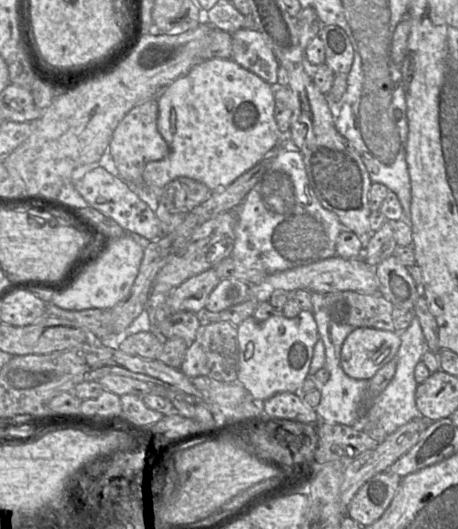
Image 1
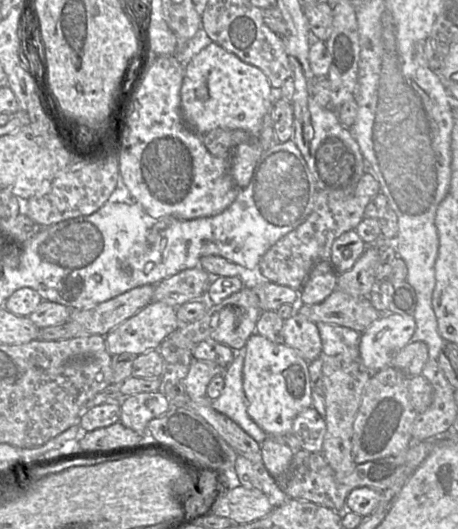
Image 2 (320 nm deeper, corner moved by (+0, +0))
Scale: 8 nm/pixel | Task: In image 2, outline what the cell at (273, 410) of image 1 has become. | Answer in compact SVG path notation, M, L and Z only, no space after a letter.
M311 406L302 410L293 419L291 433L298 440L300 449L321 453L326 434L326 423L324 418Z

